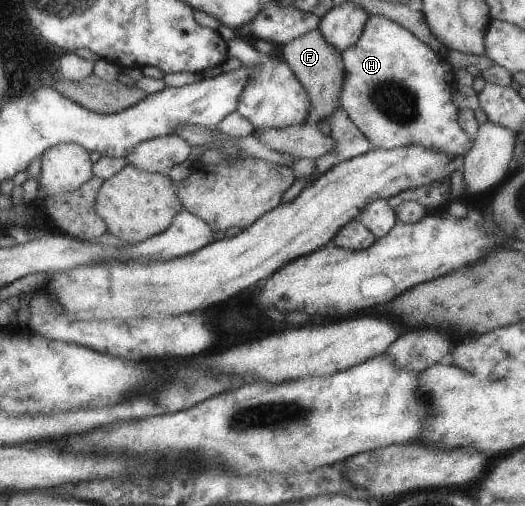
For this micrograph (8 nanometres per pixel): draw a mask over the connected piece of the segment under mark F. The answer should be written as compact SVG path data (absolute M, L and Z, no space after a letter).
M313 29L285 43L281 49L281 57L307 93L309 111L305 123L316 124L331 117L333 111L340 106L339 96L344 80L344 65L340 53L323 41L318 29Z

